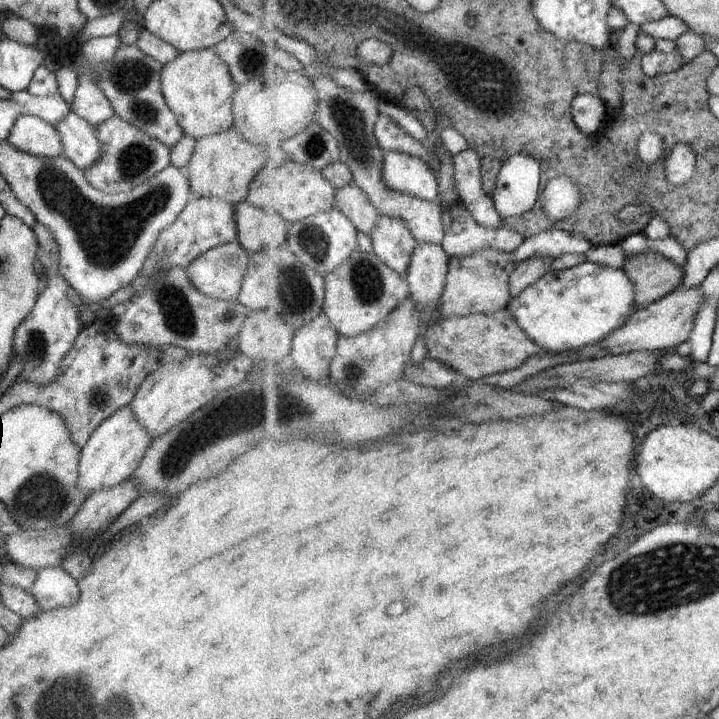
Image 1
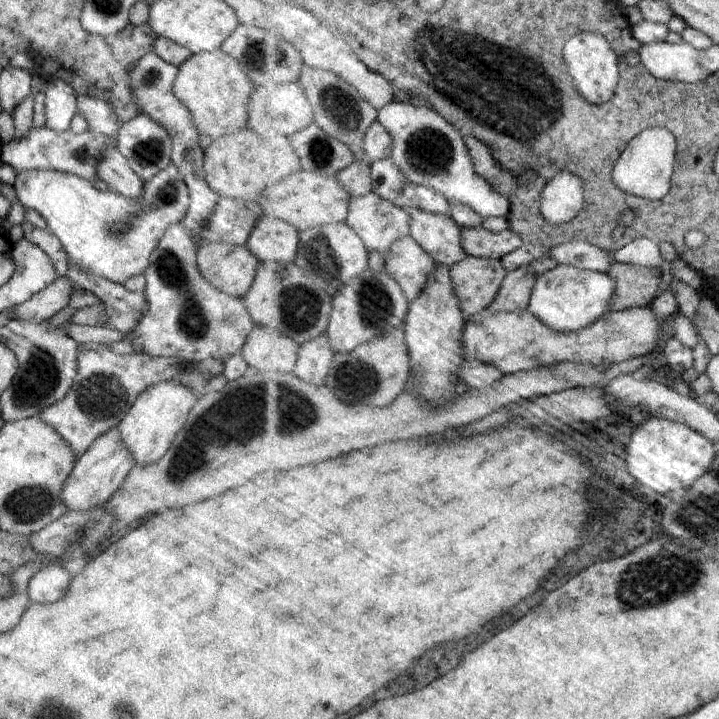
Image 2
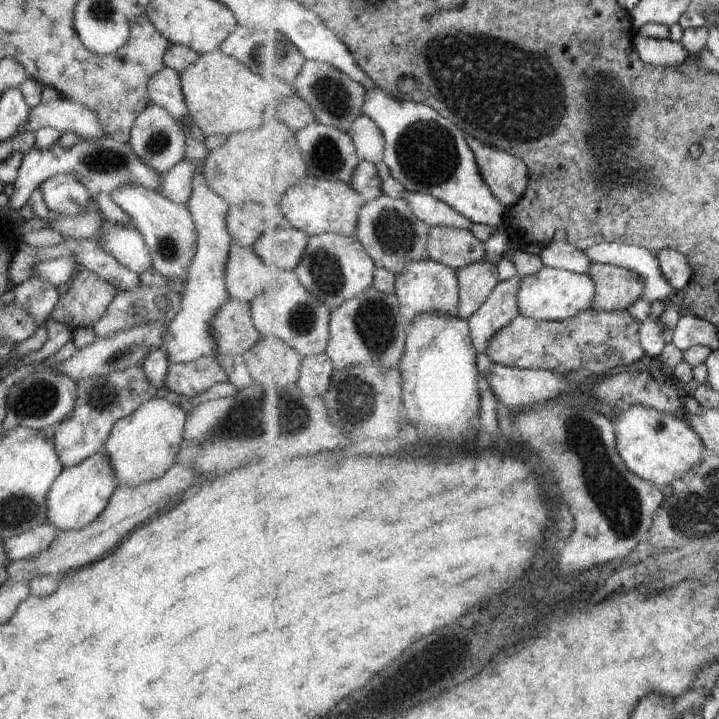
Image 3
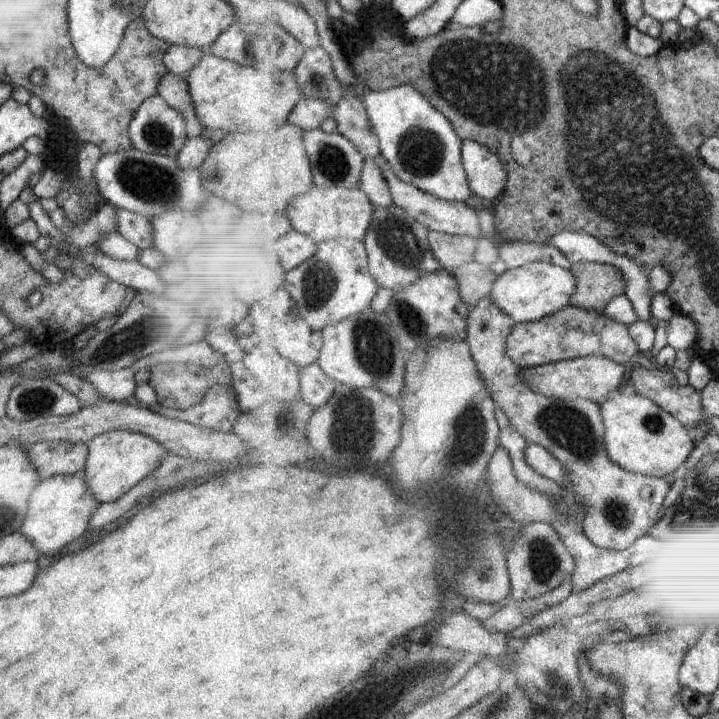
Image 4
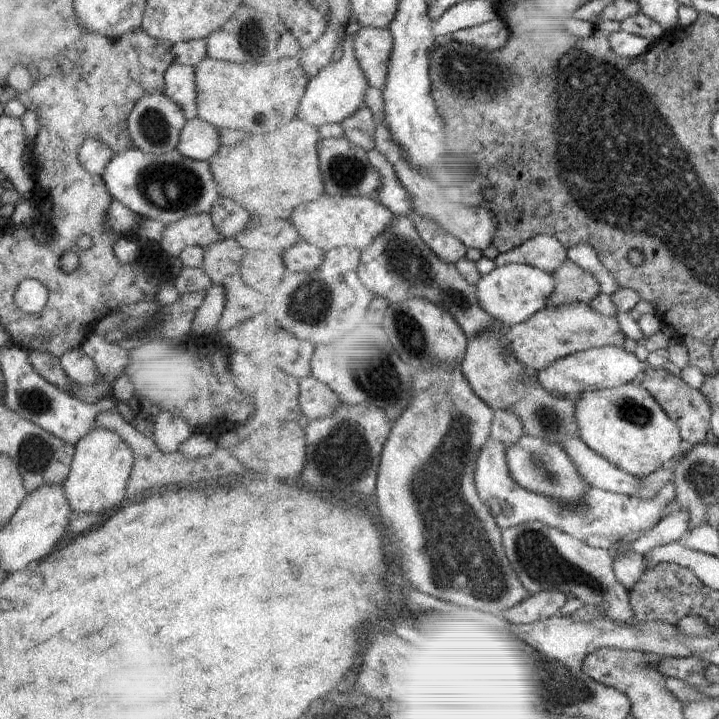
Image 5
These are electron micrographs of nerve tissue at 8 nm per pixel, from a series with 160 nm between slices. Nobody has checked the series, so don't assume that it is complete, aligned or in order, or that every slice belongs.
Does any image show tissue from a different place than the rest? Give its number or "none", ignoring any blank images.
none

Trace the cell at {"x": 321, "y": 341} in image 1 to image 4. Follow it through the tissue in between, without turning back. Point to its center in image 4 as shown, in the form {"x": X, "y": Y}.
{"x": 319, "y": 388}

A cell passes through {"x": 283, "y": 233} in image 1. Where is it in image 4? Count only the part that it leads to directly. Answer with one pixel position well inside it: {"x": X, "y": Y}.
{"x": 294, "y": 250}

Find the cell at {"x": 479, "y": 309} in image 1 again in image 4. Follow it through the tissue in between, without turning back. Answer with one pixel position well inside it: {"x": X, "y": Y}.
{"x": 477, "y": 280}

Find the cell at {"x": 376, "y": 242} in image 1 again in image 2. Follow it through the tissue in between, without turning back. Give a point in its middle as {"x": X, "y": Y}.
{"x": 407, "y": 261}

